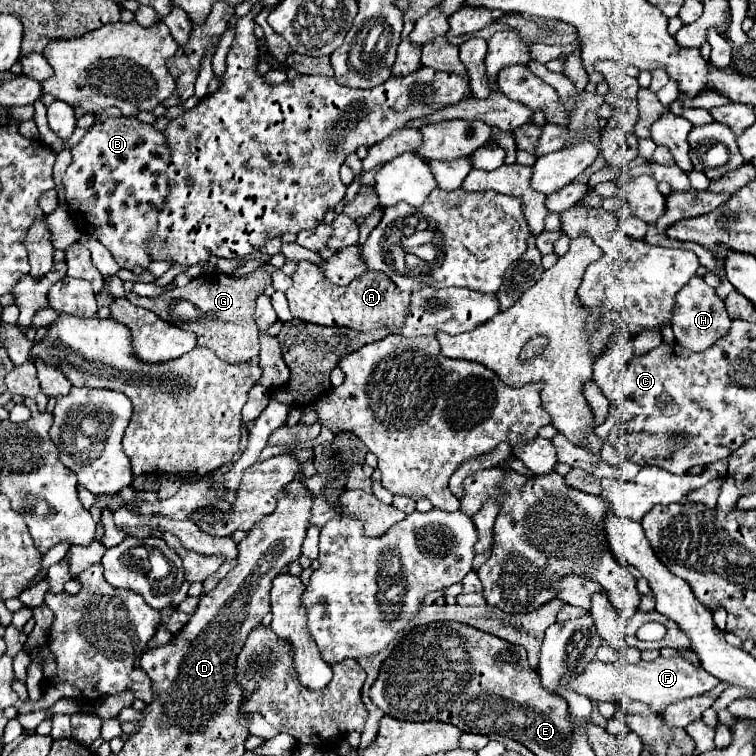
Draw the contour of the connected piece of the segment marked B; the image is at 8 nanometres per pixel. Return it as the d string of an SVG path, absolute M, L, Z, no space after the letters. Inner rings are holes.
M110 116L106 122L94 124L72 148L72 164L64 174L70 214L78 228L96 236L122 268L148 268L152 262L144 242L148 234L156 232L156 208L168 194L168 158L164 134L152 124L126 116Z

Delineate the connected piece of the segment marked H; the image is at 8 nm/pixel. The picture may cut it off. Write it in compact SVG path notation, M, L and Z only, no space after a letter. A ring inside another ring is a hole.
M694 276L678 294L676 294L676 308L672 316L672 330L676 336L676 344L692 350L692 352L704 352L710 348L716 340L728 334L732 320L728 318L728 312L724 308L724 302L716 296L714 288L710 288L704 278Z

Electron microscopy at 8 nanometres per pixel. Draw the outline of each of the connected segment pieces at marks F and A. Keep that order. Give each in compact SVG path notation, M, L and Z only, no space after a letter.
M660 656L652 662L642 660L636 666L624 664L624 662L604 664L604 662L594 660L594 664L588 664L586 672L582 672L580 676L576 676L572 680L564 680L564 684L568 684L570 688L576 688L576 692L584 692L584 696L588 696L594 702L598 702L598 700L600 702L640 700L640 702L648 704L652 710L660 712L672 702L678 702L678 700L690 698L690 696L698 696L698 694L712 690L718 684L718 680L716 680L716 676L704 672L704 668L696 670L684 658Z
M298 262L292 274L292 282L294 284L286 290L286 296L294 318L320 326L342 326L360 332L388 328L392 334L398 334L404 326L410 306L410 292L398 290L384 272L364 272L348 286L336 286L328 284L324 276L320 276L320 268L316 264Z

